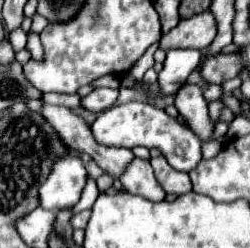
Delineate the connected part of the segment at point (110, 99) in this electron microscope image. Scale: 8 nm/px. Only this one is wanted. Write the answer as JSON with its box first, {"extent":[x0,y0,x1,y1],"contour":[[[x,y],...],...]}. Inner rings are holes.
{"extent":[81,89,119,113],"contour":[[[95,89],[91,95],[81,99],[81,105],[89,111],[101,113],[101,111],[109,109],[111,105],[115,105],[117,97],[119,97],[119,89]]]}

